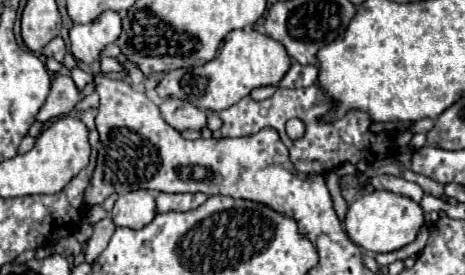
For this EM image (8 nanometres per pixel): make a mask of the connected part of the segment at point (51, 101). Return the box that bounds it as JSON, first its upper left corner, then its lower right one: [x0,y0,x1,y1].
[36,74,82,124]

